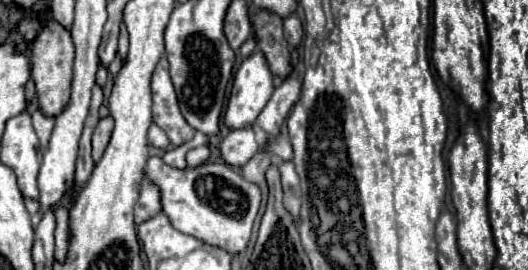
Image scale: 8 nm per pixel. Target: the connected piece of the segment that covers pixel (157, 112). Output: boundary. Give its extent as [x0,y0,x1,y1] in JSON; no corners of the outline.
[152,58,194,146]

